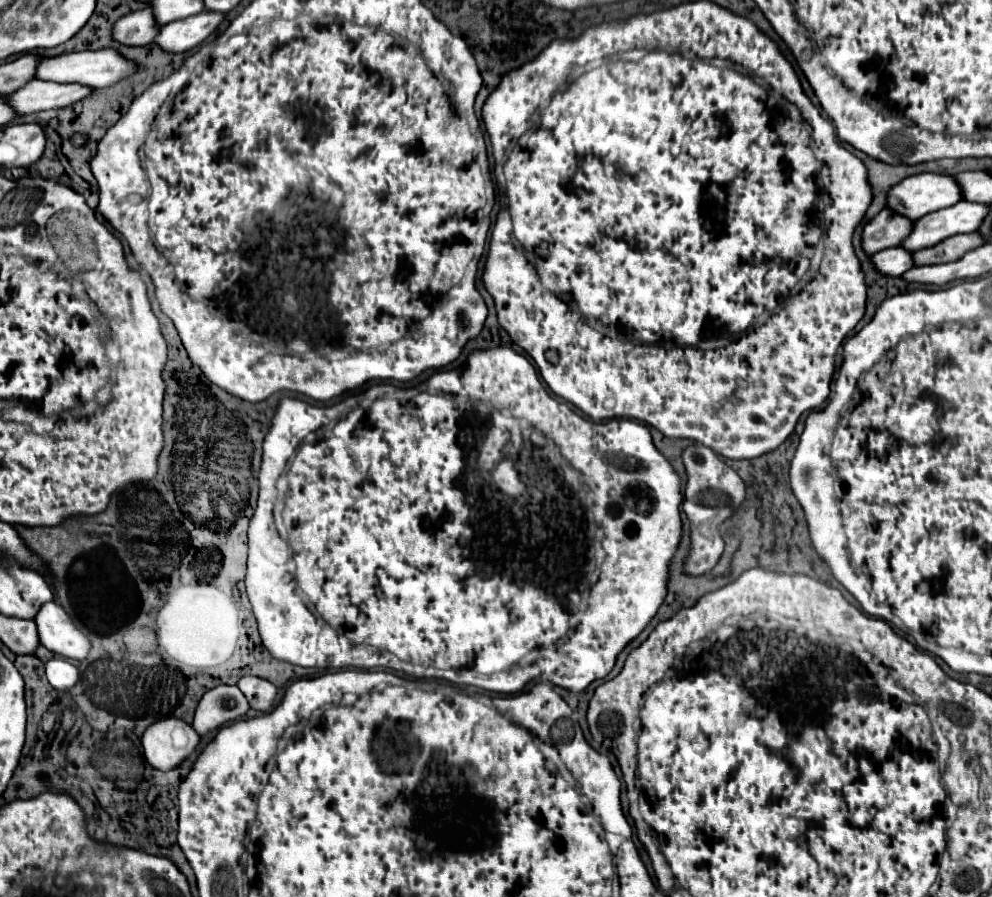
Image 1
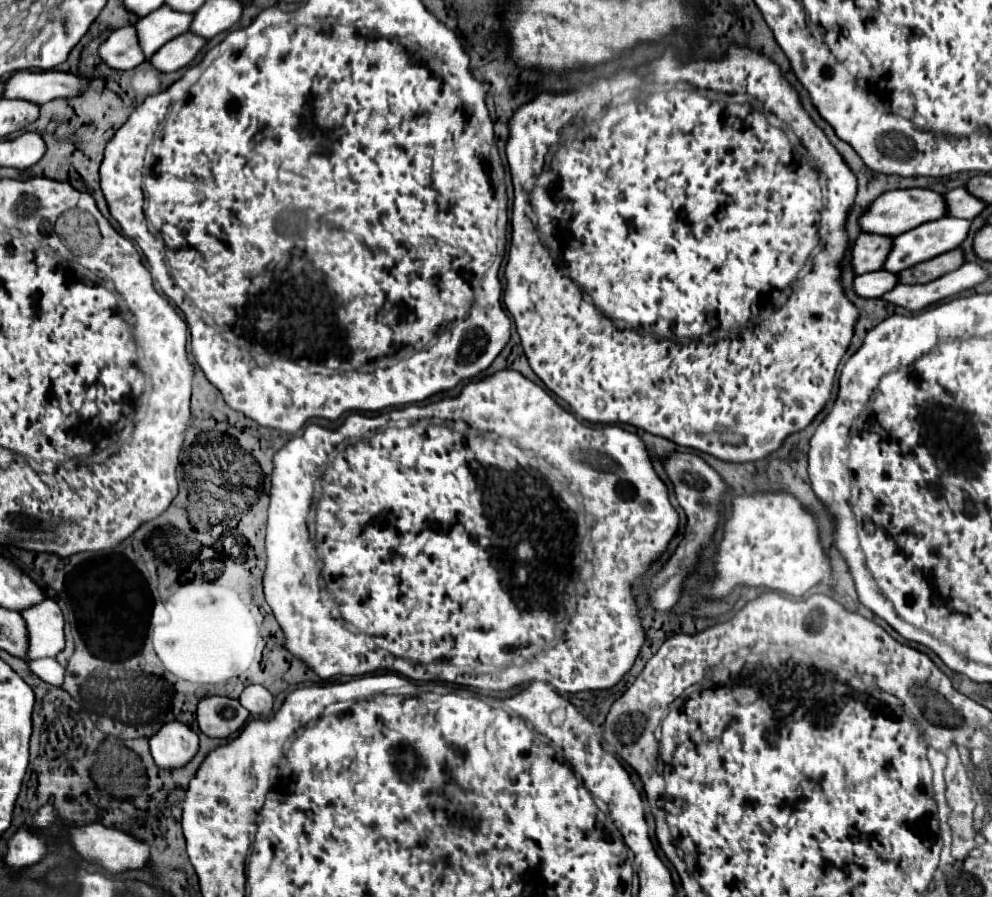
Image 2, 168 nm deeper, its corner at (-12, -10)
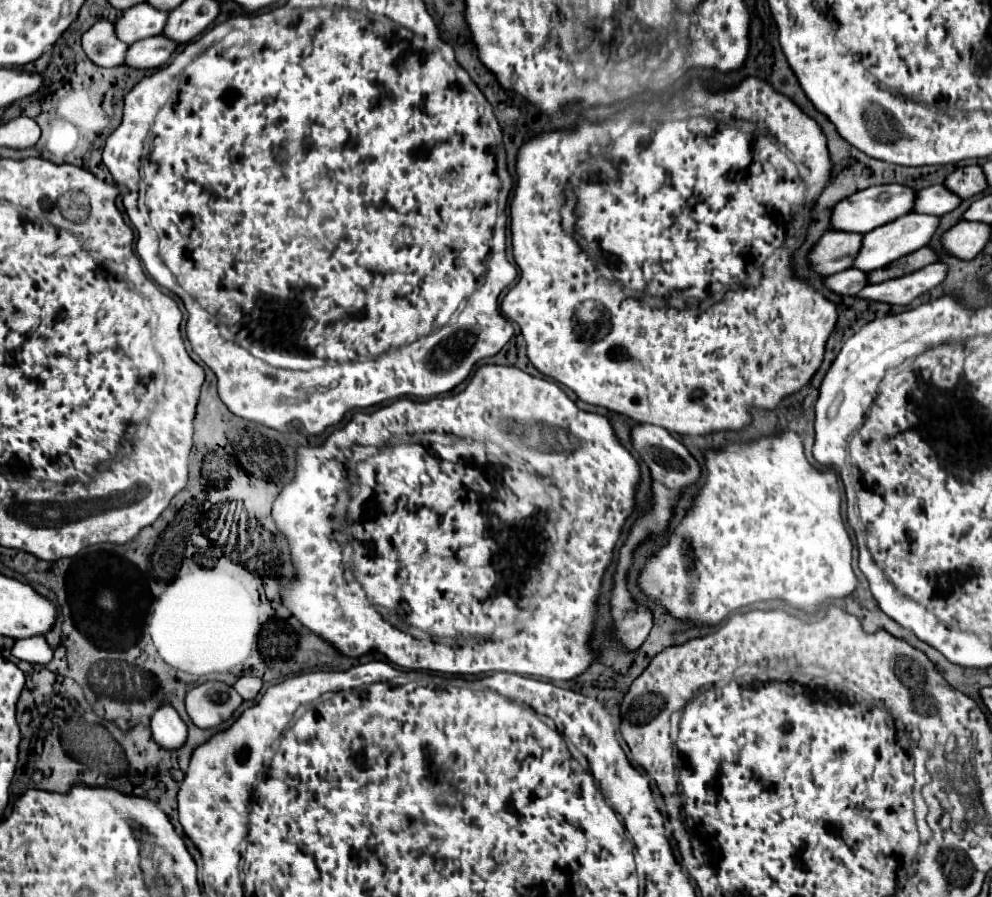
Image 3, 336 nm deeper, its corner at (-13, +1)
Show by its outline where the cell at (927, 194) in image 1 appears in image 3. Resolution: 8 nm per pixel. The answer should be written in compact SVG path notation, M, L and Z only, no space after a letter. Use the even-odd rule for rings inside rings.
M885 184L885 186L871 186L863 192L855 192L855 196L849 196L847 200L841 200L835 206L835 214L831 218L831 228L833 230L845 230L845 232L859 232L867 234L883 224L889 224L897 220L899 216L911 214L915 208L915 198L917 190L903 186L903 184ZM887 194L887 200L881 200L881 196Z

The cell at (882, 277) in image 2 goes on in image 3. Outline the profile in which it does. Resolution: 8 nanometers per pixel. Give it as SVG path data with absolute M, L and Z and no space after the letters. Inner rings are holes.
M849 268L849 270L843 270L839 274L827 276L825 284L837 294L855 296L857 292L861 292L869 284L869 274L859 270L859 268Z

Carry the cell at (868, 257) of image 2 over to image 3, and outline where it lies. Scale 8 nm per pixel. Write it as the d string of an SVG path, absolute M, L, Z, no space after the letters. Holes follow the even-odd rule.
M833 230L823 236L813 252L809 254L815 272L823 276L831 276L835 272L851 268L855 258L859 256L859 250L863 246L863 234Z

